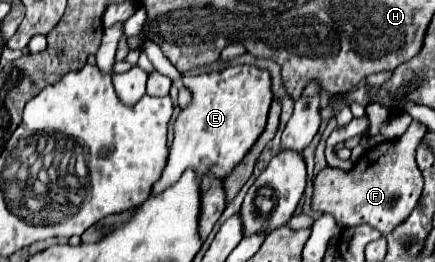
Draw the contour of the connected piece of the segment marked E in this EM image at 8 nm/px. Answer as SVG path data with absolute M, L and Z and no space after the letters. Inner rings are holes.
M235 65L223 71L211 71L197 77L183 77L185 87L193 93L187 109L175 121L175 135L171 141L169 161L161 177L153 183L153 193L165 191L179 181L185 169L193 169L197 177L213 173L217 179L225 179L249 153L253 143L265 129L267 113L271 105L271 81L269 73L253 65Z

